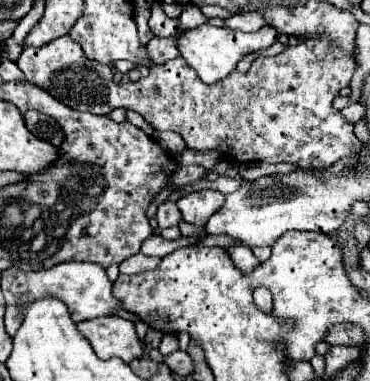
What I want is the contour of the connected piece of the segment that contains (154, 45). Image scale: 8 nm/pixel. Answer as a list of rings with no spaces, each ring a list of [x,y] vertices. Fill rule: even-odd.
[[[152,37],[150,43],[146,45],[146,51],[152,59],[154,65],[160,65],[160,63],[166,63],[174,57],[178,57],[178,49],[176,49],[176,37]]]

